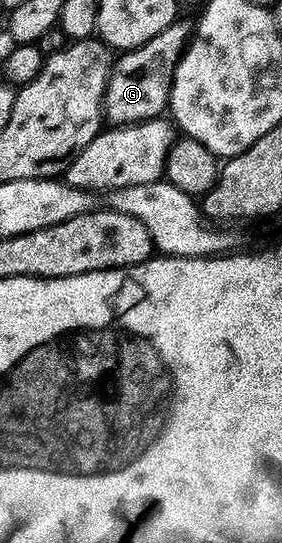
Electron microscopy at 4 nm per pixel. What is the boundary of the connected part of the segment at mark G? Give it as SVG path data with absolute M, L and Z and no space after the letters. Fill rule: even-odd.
M174 20L143 46L122 51L118 55L121 57L112 61L103 99L103 116L110 125L136 124L160 117L166 111L174 68L191 37L190 25L183 20Z

